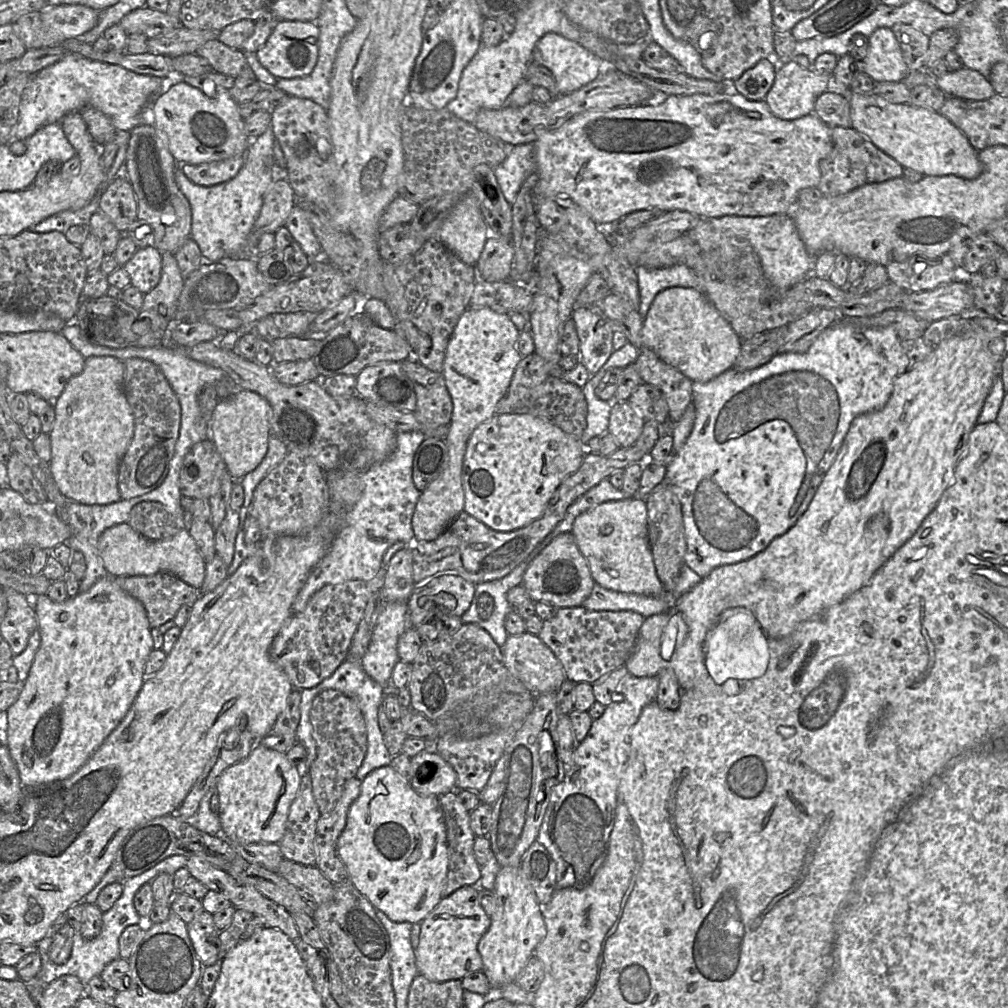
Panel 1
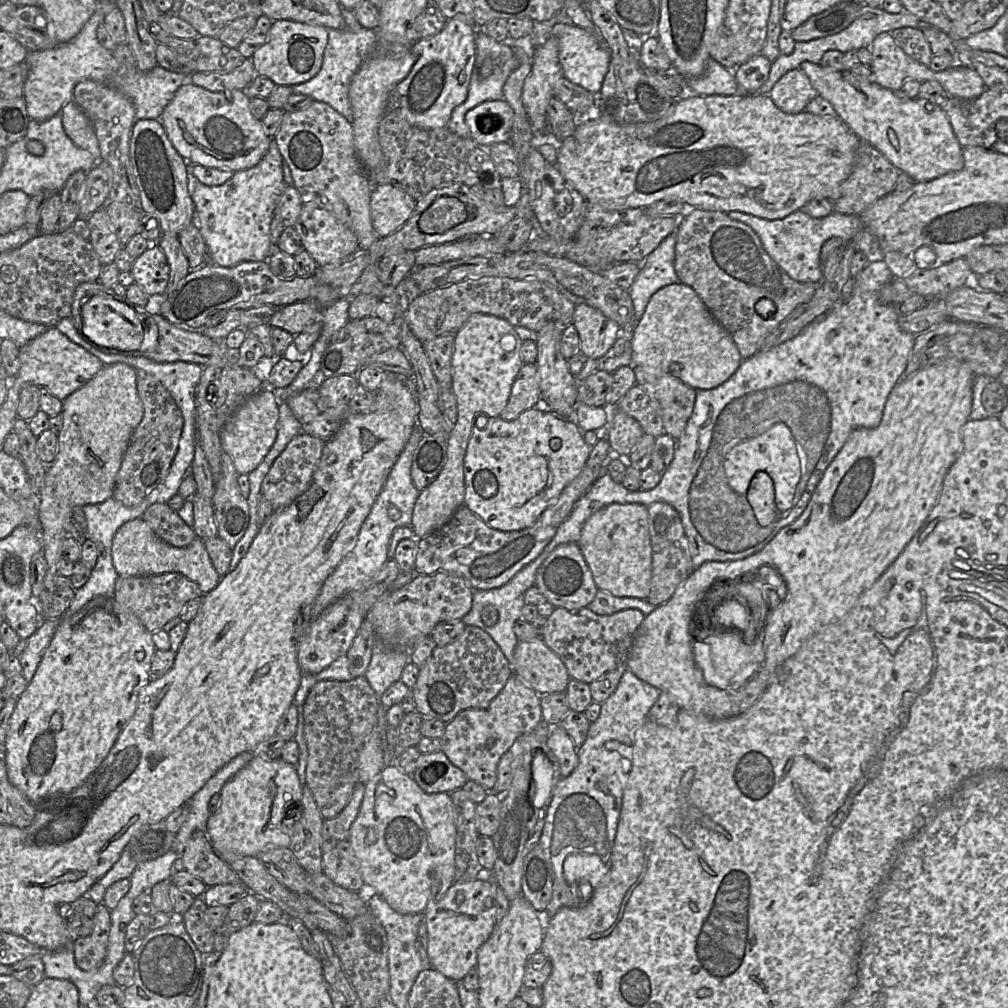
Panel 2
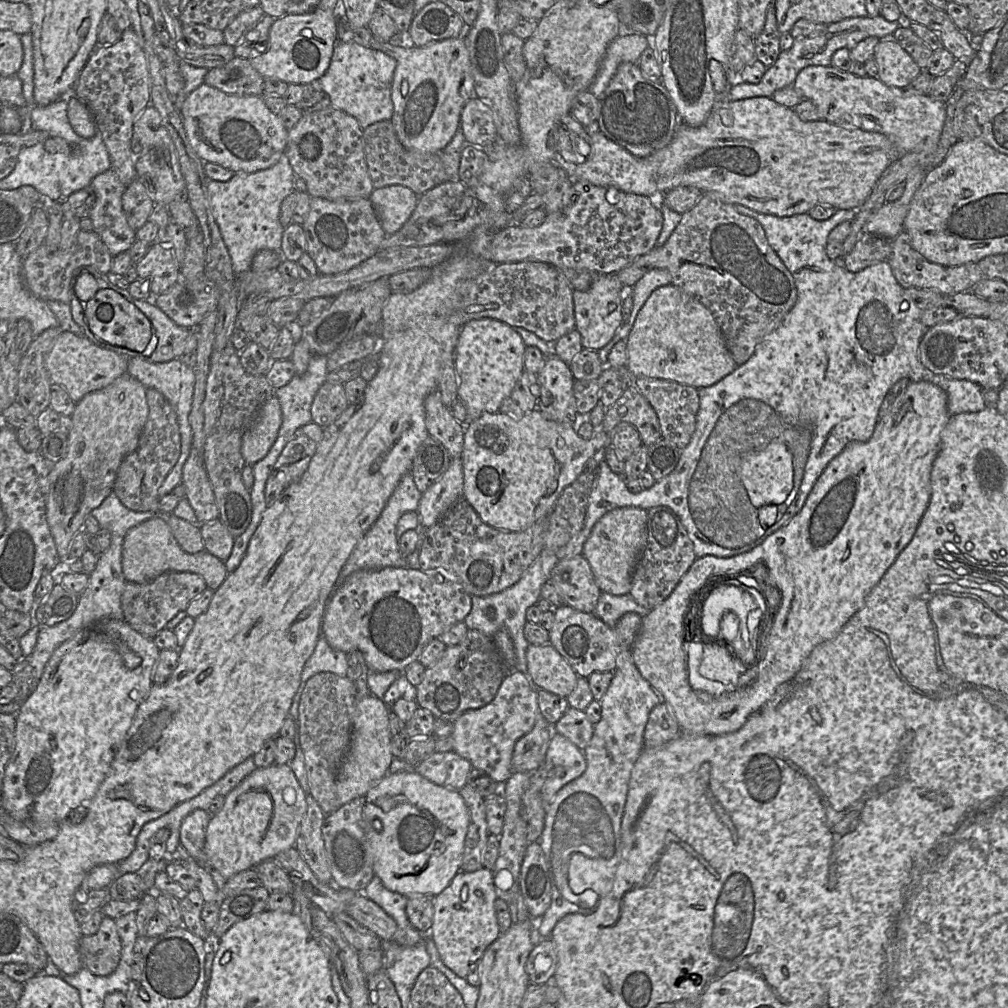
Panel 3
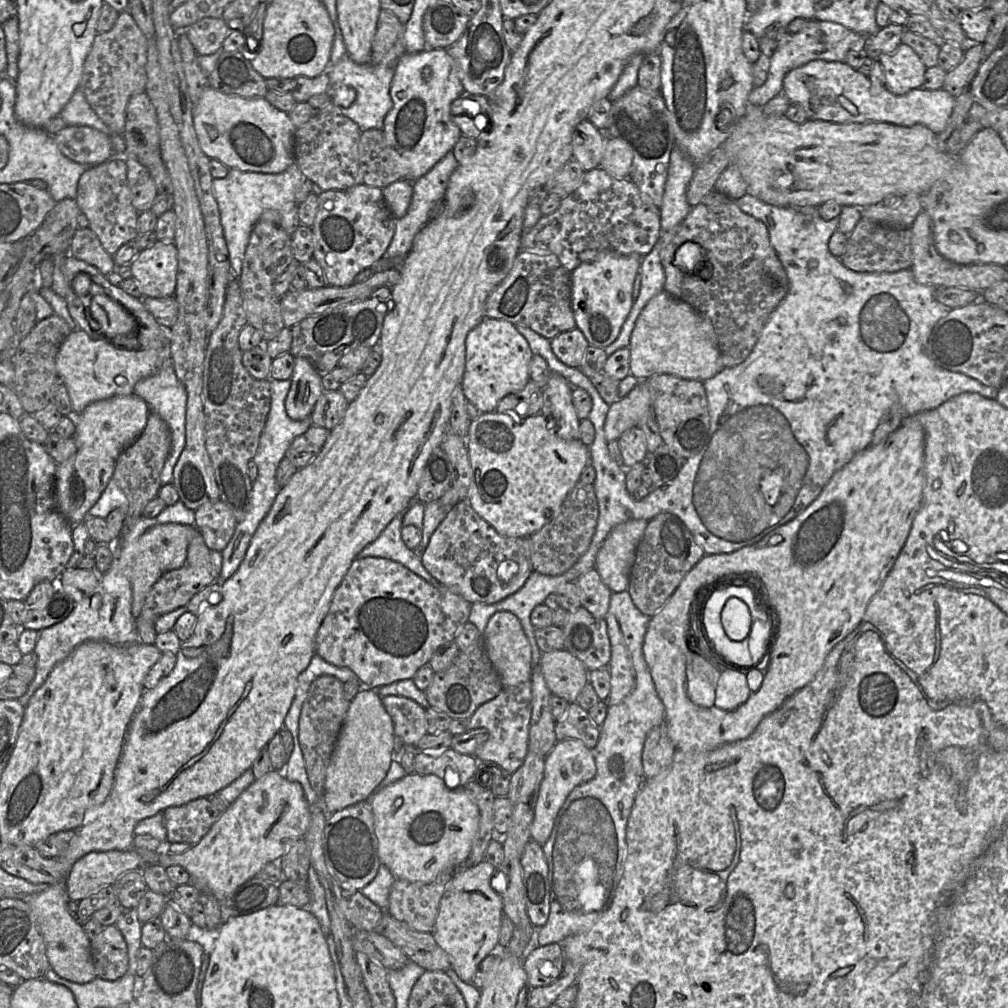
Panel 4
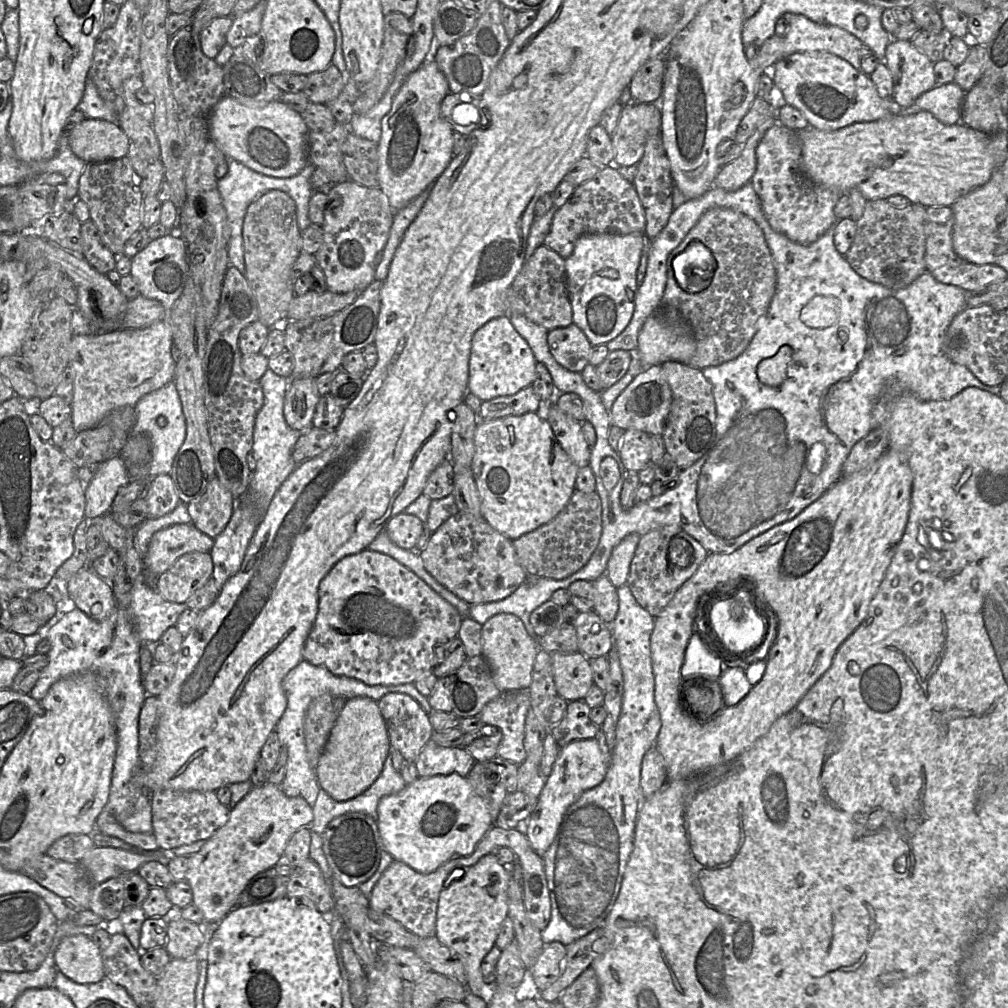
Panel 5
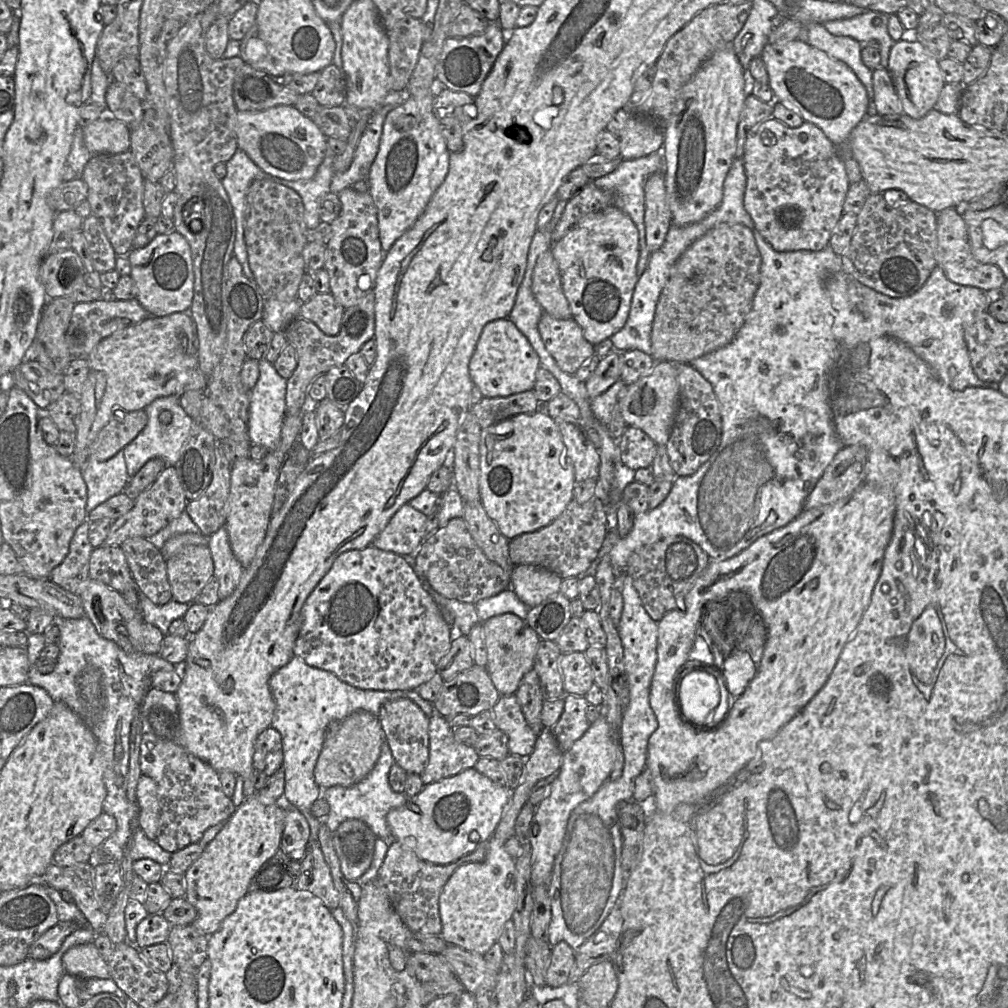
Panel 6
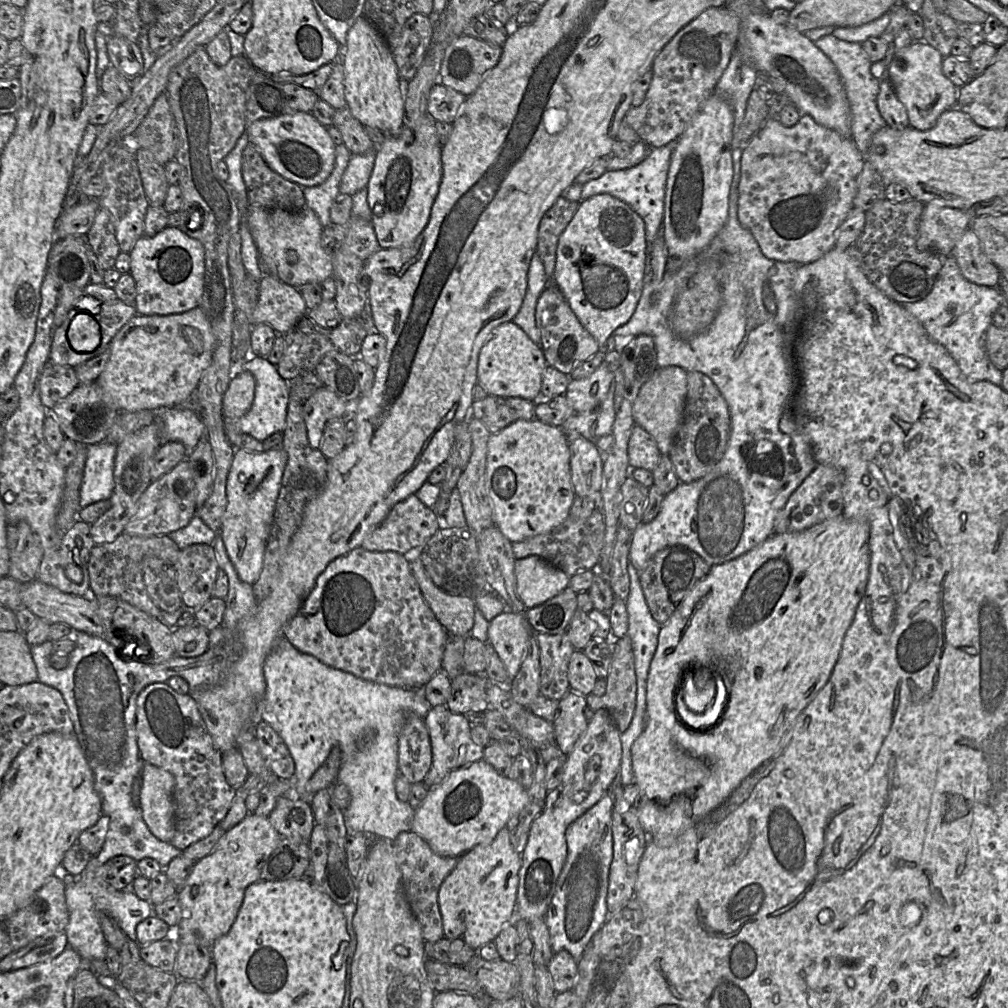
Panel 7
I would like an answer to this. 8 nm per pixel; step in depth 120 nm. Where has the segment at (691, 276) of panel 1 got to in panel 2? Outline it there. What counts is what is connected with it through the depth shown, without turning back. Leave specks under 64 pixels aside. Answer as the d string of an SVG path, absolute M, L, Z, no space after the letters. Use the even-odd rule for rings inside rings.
M672 232L659 247L638 262L640 271L629 289L637 323L654 293L667 285L681 283L674 266L676 241L677 233Z

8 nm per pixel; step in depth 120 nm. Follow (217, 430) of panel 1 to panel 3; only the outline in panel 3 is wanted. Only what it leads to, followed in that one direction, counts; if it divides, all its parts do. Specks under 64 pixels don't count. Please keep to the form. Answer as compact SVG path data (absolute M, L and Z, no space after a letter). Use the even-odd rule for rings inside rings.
M273 395L263 404L243 434L241 453L246 464L254 465L267 455L276 440L281 422L279 400Z

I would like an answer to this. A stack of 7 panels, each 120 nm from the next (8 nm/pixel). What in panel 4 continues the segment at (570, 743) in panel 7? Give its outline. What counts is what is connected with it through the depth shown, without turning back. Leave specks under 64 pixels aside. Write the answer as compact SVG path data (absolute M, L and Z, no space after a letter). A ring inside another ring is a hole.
M576 702L569 703L564 717L557 720L554 731L557 741L578 739L589 749L596 746L600 735L599 727L593 724L588 711Z

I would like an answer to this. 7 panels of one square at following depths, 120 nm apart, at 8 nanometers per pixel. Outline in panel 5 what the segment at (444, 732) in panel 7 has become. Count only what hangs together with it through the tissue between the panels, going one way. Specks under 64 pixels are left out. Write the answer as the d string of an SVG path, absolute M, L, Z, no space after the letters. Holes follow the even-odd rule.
M429 740L415 763L419 777L458 774L466 777L475 759L461 747L441 747Z

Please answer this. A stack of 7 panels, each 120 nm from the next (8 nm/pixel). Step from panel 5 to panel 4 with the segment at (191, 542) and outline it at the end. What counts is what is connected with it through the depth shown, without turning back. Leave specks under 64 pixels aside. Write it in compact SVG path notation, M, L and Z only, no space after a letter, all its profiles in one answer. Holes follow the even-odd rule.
M168 523L150 528L139 538L131 573L132 614L135 619L140 615L146 597L159 578L168 571L183 567L189 543L196 533L195 526Z

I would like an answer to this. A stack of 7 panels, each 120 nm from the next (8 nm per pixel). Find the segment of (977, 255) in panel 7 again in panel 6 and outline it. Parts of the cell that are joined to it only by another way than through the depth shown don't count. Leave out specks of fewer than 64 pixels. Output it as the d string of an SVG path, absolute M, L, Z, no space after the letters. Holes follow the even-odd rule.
M947 208L936 213L936 251L937 266L952 282L980 288L988 294L995 294L1006 282L1000 268L993 264L982 264L971 252L967 227L957 208Z

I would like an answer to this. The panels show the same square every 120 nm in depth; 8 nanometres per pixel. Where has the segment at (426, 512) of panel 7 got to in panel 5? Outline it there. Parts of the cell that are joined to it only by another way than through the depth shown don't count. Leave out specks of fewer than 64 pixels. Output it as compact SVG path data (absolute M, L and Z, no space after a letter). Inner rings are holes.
M406 512L394 516L385 527L390 540L405 550L414 550L425 530L425 523L417 516Z

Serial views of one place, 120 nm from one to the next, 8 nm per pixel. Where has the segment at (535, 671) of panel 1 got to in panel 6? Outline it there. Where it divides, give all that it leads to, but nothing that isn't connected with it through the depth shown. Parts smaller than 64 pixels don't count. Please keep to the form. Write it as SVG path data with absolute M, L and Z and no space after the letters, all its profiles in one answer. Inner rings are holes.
M583 652L563 653L560 671L565 694L584 697L594 684L593 671Z

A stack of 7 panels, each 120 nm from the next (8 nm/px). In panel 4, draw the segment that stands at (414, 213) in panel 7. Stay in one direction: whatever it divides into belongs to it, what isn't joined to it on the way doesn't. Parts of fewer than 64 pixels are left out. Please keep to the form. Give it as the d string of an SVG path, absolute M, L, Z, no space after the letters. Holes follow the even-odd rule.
M446 48L425 49L416 53L404 53L398 58L390 86L393 107L384 119L384 136L391 149L392 158L398 167L402 180L415 182L423 177L439 162L462 136L460 128L453 121L451 104L464 93L458 76L455 60L447 53Z

